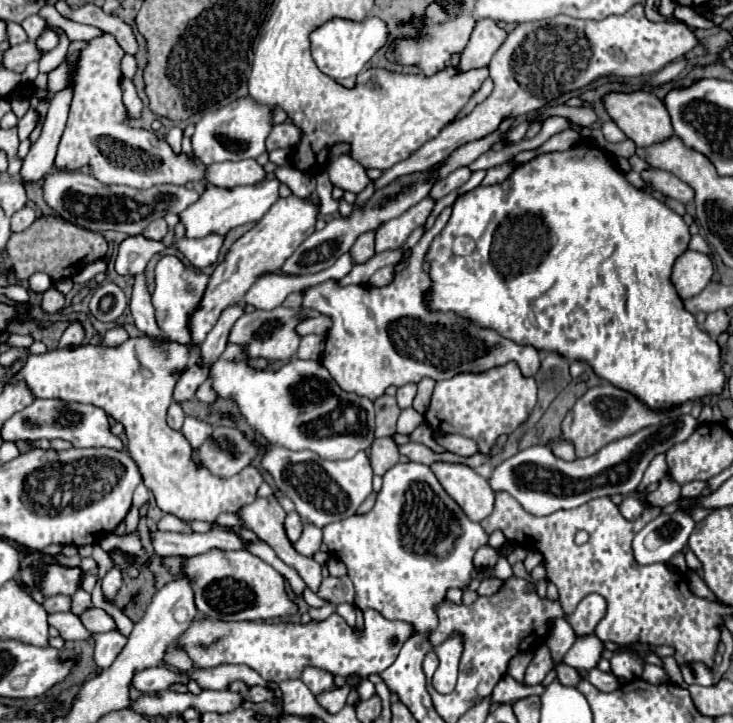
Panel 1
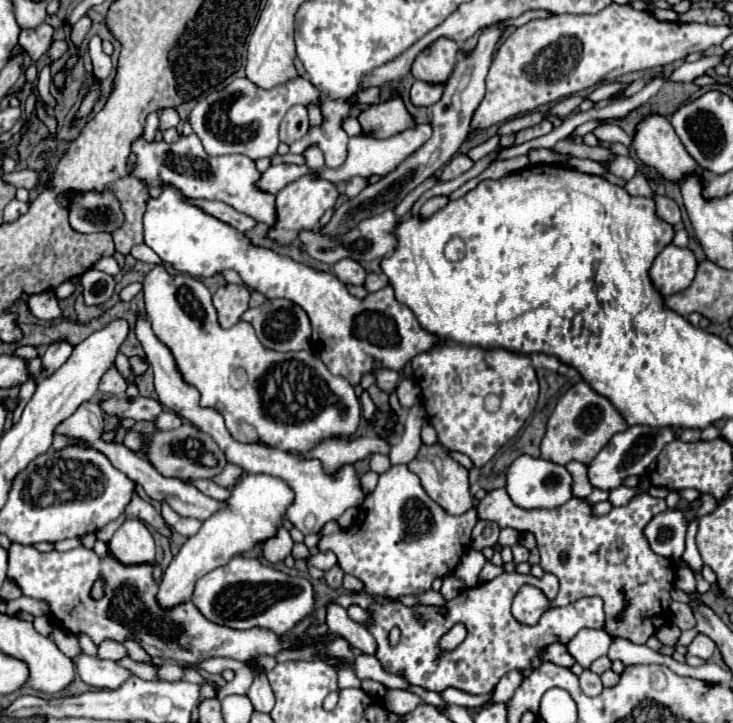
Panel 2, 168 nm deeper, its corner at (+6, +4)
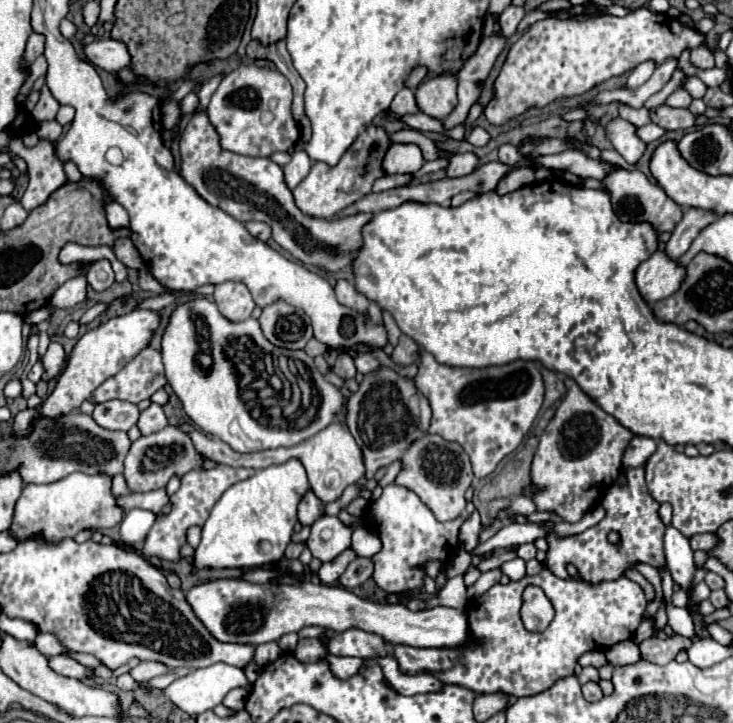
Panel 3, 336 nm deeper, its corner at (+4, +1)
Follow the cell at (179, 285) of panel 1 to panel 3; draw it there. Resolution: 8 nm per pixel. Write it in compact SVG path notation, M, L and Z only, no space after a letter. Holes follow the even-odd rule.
M194 298L176 308L162 338L162 358L168 384L192 422L240 454L296 446L324 430L336 412L344 408L340 390L324 380L314 366L314 360L304 350L288 350L270 344L264 338L258 320L246 318L242 322L230 322L208 298Z

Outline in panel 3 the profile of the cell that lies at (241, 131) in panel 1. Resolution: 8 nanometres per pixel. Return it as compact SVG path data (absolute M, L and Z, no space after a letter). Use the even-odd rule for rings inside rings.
M242 64L234 72L224 76L220 86L212 94L206 112L220 134L220 144L224 150L268 158L278 150L292 150L300 140L298 124L290 124L290 98L292 86L278 70L262 68L256 64ZM266 112L274 116L268 124L262 122L262 116Z

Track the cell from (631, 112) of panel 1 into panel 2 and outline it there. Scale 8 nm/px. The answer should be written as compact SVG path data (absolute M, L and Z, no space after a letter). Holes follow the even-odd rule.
M654 111L644 115L642 121L638 123L634 139L632 139L632 147L634 147L638 159L644 165L652 167L660 177L664 177L664 179L668 179L672 183L678 183L684 175L700 171L696 161L688 155L688 151L684 149L684 145L678 139L678 135L674 133L674 127L670 125L670 121L666 117L662 117L662 115L658 115L658 113L654 113Z

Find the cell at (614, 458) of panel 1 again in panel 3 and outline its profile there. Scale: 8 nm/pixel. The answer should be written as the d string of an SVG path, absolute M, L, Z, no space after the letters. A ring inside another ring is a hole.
M634 436L622 458L622 466L624 468L642 466L654 454L654 450L656 450L656 440L646 438L646 436Z

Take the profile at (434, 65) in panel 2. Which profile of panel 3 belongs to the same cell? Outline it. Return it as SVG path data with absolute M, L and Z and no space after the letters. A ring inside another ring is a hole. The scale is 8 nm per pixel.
M442 74L424 82L416 90L416 102L420 112L430 118L444 120L456 106L456 74Z

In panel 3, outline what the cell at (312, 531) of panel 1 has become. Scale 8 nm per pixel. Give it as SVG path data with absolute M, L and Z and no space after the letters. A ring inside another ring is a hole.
M320 516L312 524L312 532L308 538L308 548L314 558L322 562L332 562L344 550L350 548L352 532L360 526L360 522L344 524L336 516Z

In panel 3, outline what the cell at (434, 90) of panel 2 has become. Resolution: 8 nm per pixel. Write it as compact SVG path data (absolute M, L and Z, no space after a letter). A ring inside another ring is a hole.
M402 88L396 96L394 96L394 100L392 100L392 104L390 104L390 110L394 112L394 114L414 114L414 112L418 112L418 106L416 106L416 102L414 102L414 92L410 90L410 88Z

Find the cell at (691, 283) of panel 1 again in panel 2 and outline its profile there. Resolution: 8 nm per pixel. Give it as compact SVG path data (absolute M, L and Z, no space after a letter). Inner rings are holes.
M668 245L656 257L650 269L650 277L654 287L662 293L662 297L668 297L672 293L684 291L694 281L696 269L698 261L688 247Z

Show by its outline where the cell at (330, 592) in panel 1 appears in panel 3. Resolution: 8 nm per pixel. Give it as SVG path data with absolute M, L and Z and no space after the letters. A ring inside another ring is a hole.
M356 558L354 562L350 562L350 566L346 568L346 572L340 576L340 584L344 588L354 588L360 586L362 582L366 582L372 576L372 558Z

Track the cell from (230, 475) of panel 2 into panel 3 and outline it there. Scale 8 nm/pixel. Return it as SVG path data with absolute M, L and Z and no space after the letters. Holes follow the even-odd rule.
M216 464L212 470L190 470L182 476L182 484L178 488L176 494L170 496L170 512L168 514L162 514L146 542L144 542L144 548L142 548L142 556L144 558L162 558L162 560L168 560L168 562L180 562L180 548L186 544L186 530L192 528L192 526L204 526L212 506L218 502L218 498L236 482L240 480L246 480L254 474L252 468L232 468L232 466L226 466L226 464Z

